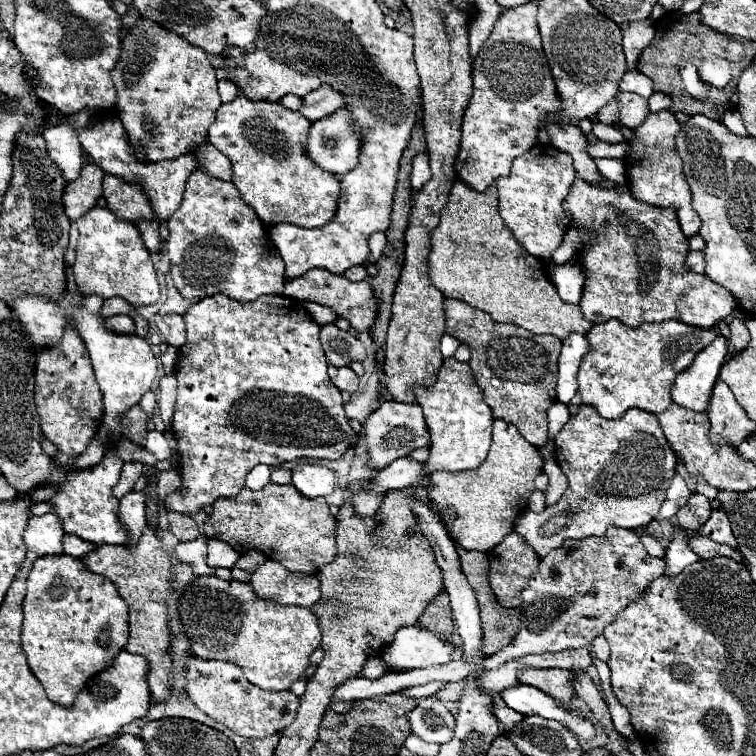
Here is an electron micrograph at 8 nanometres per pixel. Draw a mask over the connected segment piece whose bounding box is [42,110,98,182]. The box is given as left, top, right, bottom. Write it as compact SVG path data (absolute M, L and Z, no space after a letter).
M82 110L80 114L68 116L66 122L50 126L42 132L48 154L54 160L54 164L58 166L60 174L66 178L66 182L74 182L82 170L82 148L78 142L76 128L90 126L96 120L98 120L98 116L94 112Z

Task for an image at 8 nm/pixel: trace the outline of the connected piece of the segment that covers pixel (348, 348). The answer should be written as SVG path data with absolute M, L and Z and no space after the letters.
M336 324L320 326L320 342L326 352L328 364L340 368L350 362L362 362L366 358L366 350L358 338L350 332L336 328Z

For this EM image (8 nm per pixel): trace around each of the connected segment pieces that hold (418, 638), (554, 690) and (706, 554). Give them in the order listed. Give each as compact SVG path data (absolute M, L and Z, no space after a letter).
M420 624L404 626L394 634L390 646L384 648L382 660L392 670L412 670L452 660L456 646L438 638L432 630L424 630Z
M524 668L524 670L518 670L518 682L540 688L546 694L550 694L554 700L564 702L564 704L568 704L572 694L574 694L572 672L570 670Z
M692 536L690 538L690 548L700 556L700 558L716 558L716 556L728 556L736 562L746 562L742 558L742 554L738 554L738 550L726 546L726 544L718 544L718 542L712 542L710 538L702 538L702 536Z

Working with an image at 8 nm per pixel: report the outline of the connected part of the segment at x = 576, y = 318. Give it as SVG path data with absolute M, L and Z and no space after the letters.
M454 182L448 204L442 210L440 224L432 234L428 260L432 284L444 294L444 298L456 298L482 312L488 312L494 322L512 322L524 330L530 330L532 334L554 334L560 340L564 340L572 332L588 334L588 330L592 328L592 324L582 316L580 306L566 304L558 298L554 284L550 284L552 280L548 274L548 264L528 254L510 232L498 210L496 184L490 184L486 192L476 192L470 190L470 186L466 186L464 182Z

